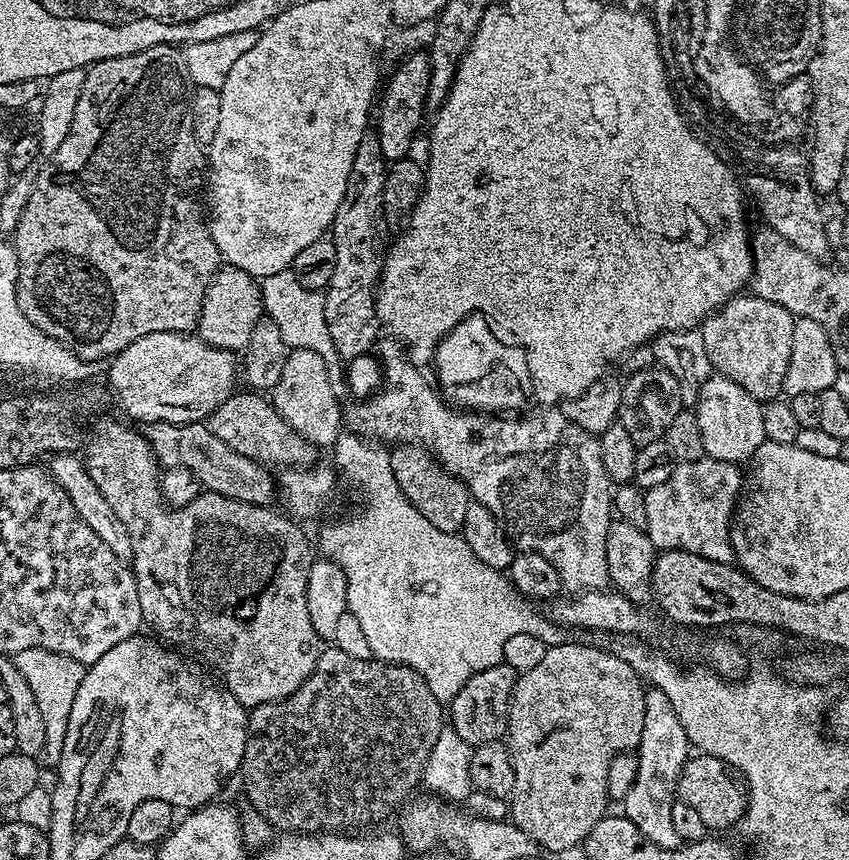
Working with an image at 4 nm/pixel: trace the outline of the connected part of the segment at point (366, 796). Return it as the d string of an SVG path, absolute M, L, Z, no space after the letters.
M328 646L321 651L316 668L286 698L278 702L263 704L248 712L248 737L246 738L246 750L242 754L240 763L239 779L244 779L244 792L248 795L247 803L266 822L272 824L273 829L280 832L339 832L356 830L352 828L364 828L367 824L376 824L384 820L392 811L399 809L421 787L424 779L424 767L430 758L430 750L434 750L434 742L438 742L438 734L446 726L446 712L442 709L442 702L434 698L434 690L426 686L426 678L418 674L410 666L401 664L388 664L384 660L362 658L350 658L350 654L342 654L335 646Z

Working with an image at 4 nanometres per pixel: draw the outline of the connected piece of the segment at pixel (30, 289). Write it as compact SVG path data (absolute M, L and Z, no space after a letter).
M171 44L150 46L141 52L118 58L98 60L87 69L82 96L74 109L74 120L66 140L54 155L47 157L46 165L34 176L32 192L22 210L21 220L14 231L14 243L18 254L18 278L16 297L18 306L42 334L62 342L78 358L102 360L117 356L130 342L142 338L142 334L155 332L191 333L201 323L204 296L212 285L212 279L222 267L222 257L208 229L206 208L200 205L200 191L206 188L206 152L194 138L192 125L192 94L194 88L187 74L184 53Z

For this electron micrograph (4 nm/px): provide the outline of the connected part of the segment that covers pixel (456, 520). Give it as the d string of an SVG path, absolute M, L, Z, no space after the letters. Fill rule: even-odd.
M398 444L390 451L390 466L394 470L394 478L398 478L398 486L402 494L437 530L459 533L466 522L466 506L474 503L468 495L468 487L456 476L449 474L439 460L427 452L421 444Z

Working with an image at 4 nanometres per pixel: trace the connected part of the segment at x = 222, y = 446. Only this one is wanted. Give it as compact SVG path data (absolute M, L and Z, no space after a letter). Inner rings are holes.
M154 422L147 425L146 435L161 469L186 466L186 470L190 470L198 478L201 489L234 498L243 504L268 506L273 503L271 500L278 496L277 481L271 476L273 473L265 465L246 458L246 454L230 450L230 446L226 446L226 442L222 442L222 438L218 438L218 434L214 434L207 423Z

